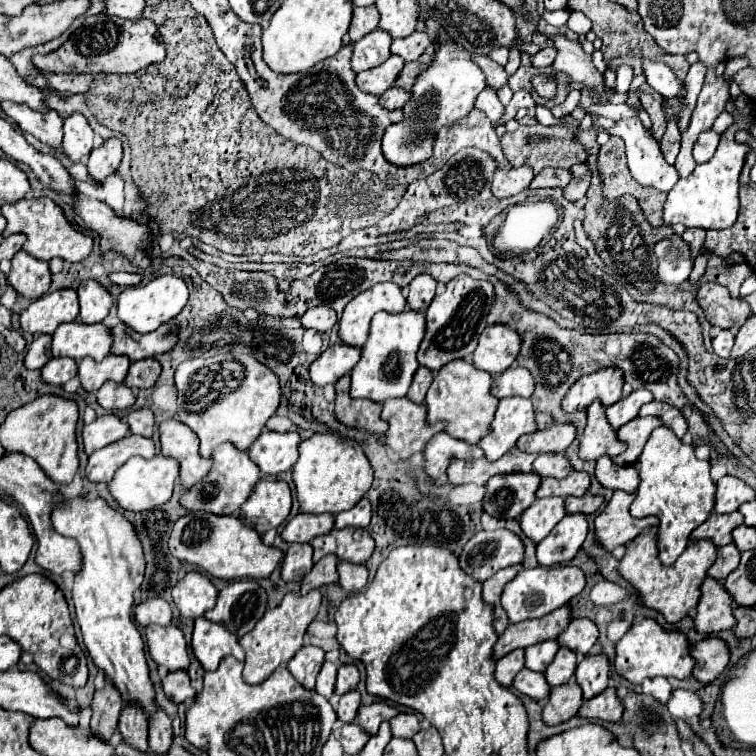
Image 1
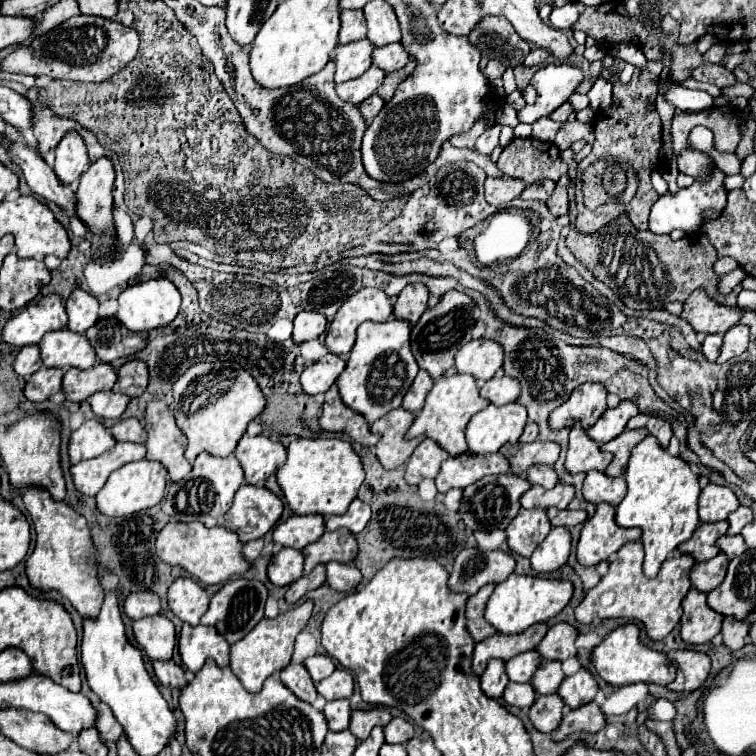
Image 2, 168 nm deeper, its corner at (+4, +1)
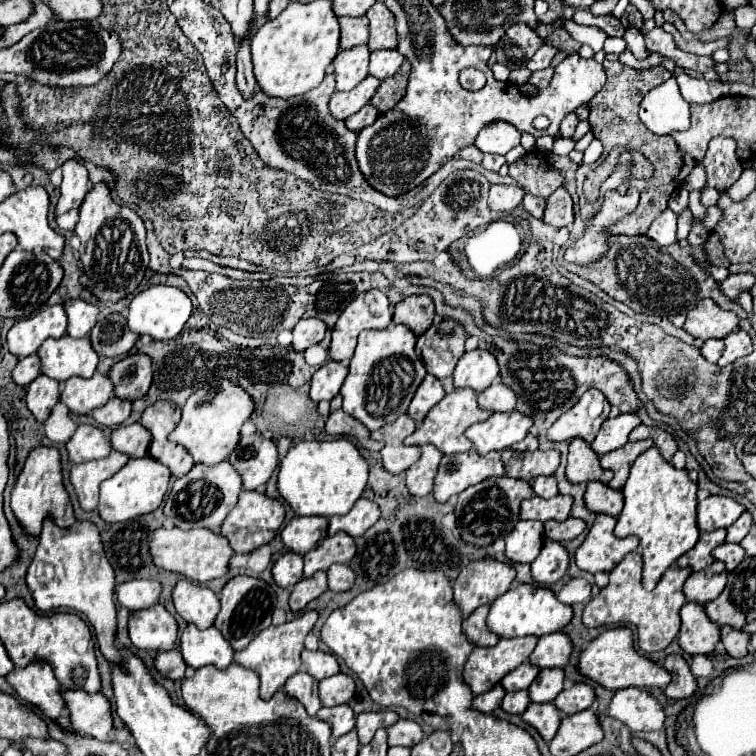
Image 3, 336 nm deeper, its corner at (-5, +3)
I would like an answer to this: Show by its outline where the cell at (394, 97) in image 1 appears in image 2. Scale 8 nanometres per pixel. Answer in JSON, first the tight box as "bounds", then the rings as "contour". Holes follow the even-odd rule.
{"bounds":[359,94,385,120],"contour":[[[373,94],[371,98],[367,98],[367,100],[363,100],[363,102],[361,102],[359,110],[363,112],[363,118],[365,118],[365,120],[373,120],[373,118],[381,112],[381,108],[383,108],[383,106],[385,106],[383,98],[379,100],[379,96],[377,96],[377,94]]]}

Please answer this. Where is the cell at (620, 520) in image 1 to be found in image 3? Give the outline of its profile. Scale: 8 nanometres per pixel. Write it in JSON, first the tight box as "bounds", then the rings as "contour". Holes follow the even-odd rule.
{"bounds":[576,514,638,574],"contour":[[[598,514],[594,526],[590,528],[586,540],[576,550],[576,566],[590,574],[610,572],[626,554],[638,548],[638,538],[616,538],[614,536],[616,518]]]}

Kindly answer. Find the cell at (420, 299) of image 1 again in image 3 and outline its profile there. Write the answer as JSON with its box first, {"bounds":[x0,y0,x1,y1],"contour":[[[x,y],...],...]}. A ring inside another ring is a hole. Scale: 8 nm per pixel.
{"bounds":[394,296,434,336],"contour":[[[410,296],[394,306],[394,324],[408,326],[416,336],[424,334],[434,318],[434,302],[428,296]]]}

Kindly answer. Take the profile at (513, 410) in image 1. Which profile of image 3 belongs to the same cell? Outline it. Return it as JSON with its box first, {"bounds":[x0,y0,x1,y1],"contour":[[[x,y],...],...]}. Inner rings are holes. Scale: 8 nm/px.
{"bounds":[464,412,532,456],"contour":[[[520,412],[492,414],[486,422],[470,426],[464,436],[474,444],[480,456],[486,456],[492,450],[506,450],[508,446],[526,438],[532,426],[532,418]]]}

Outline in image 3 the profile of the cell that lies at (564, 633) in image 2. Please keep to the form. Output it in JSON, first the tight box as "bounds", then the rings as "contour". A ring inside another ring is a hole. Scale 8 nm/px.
{"bounds":[528,634,572,668],"contour":[[[546,634],[544,638],[538,638],[538,644],[534,652],[530,654],[528,662],[536,668],[562,668],[572,652],[572,642],[566,634]]]}

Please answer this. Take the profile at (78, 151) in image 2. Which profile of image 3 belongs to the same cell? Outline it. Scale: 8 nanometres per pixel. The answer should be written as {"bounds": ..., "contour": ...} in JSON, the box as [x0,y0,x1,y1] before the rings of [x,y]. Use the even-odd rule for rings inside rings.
{"bounds":[54,160,90,216],"contour":[[[68,160],[62,164],[62,184],[60,184],[60,200],[56,204],[54,216],[62,216],[70,212],[72,208],[78,208],[84,200],[84,196],[90,192],[90,180],[88,180],[88,170],[84,168],[82,162]]]}

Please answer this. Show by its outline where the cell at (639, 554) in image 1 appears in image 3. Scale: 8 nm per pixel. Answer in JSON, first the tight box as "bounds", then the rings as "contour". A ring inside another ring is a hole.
{"bounds":[584,552,692,652],"contour":[[[632,552],[610,572],[610,584],[588,602],[588,606],[584,608],[584,624],[588,628],[604,626],[604,624],[632,624],[638,630],[638,646],[644,652],[664,650],[676,638],[680,630],[680,608],[686,604],[682,586],[686,578],[690,576],[690,572],[692,570],[688,568],[672,566],[668,572],[664,572],[658,586],[652,592],[646,592],[640,584],[642,558],[638,552]],[[604,608],[608,612],[606,618],[604,616],[596,618],[596,614]]]}

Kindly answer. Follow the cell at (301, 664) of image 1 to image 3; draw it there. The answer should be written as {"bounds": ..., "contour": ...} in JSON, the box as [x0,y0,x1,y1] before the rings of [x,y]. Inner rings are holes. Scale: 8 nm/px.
{"bounds":[284,672,322,716],"contour":[[[298,672],[294,674],[286,686],[284,686],[284,692],[290,696],[290,698],[296,698],[310,716],[314,716],[322,704],[320,704],[320,698],[318,698],[318,680],[312,678],[310,674],[306,672]]]}

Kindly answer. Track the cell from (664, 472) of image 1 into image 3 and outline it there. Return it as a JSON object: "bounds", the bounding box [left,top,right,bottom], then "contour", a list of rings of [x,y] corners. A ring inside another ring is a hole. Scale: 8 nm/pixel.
{"bounds":[614,446,698,590],"contour":[[[652,446],[632,464],[630,476],[622,488],[624,508],[618,516],[614,534],[618,538],[638,536],[642,546],[642,586],[654,590],[662,574],[698,542],[696,526],[696,490],[698,484],[688,478],[686,470],[676,470],[672,464],[660,458],[660,452]]]}

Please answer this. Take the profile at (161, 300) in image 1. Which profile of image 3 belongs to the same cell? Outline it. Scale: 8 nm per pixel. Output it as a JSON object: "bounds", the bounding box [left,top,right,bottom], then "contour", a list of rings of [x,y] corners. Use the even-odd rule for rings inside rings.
{"bounds":[128,286,192,342],"contour":[[[150,286],[148,290],[134,296],[128,314],[128,328],[132,328],[138,336],[148,334],[154,340],[166,342],[182,332],[186,320],[190,318],[190,312],[192,312],[192,302],[182,290],[172,286]]]}

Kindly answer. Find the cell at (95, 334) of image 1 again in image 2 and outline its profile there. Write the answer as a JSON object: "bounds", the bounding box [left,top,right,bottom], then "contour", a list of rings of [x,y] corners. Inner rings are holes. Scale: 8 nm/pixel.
{"bounds":[41,328,97,368],"contour":[[[69,328],[53,330],[43,336],[41,344],[43,364],[49,368],[91,368],[97,362],[97,354],[93,344],[85,334],[71,332]]]}

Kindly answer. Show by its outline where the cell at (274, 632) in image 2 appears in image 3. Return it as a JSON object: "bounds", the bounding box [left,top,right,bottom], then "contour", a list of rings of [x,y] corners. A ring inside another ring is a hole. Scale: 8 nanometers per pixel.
{"bounds":[234,610,318,698],"contour":[[[310,610],[310,612],[304,612],[302,616],[294,618],[292,622],[282,624],[282,626],[268,626],[244,650],[234,654],[234,662],[238,662],[244,668],[258,672],[258,676],[260,676],[260,698],[272,698],[286,684],[286,680],[302,668],[300,652],[304,650],[304,638],[312,630],[316,620],[318,620],[318,612]]]}

